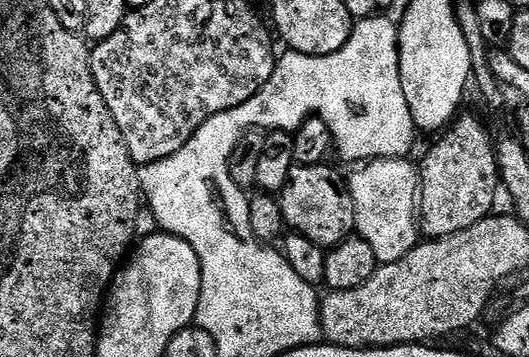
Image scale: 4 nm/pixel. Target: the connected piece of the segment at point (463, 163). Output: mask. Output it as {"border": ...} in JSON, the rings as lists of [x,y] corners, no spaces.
{"border":[[[460,115],[453,126],[438,137],[439,141],[432,146],[419,168],[419,195],[417,197],[417,216],[421,221],[421,232],[424,237],[434,238],[457,234],[457,230],[469,230],[477,222],[492,215],[495,204],[495,191],[501,188],[499,178],[499,160],[495,156],[493,136],[475,116]]]}

